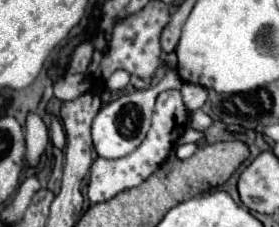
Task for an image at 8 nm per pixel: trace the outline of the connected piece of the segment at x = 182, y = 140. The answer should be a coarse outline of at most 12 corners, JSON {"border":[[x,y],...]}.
{"border":[[187,129],[175,143],[175,149],[185,143],[197,143],[203,139],[201,131]]}

